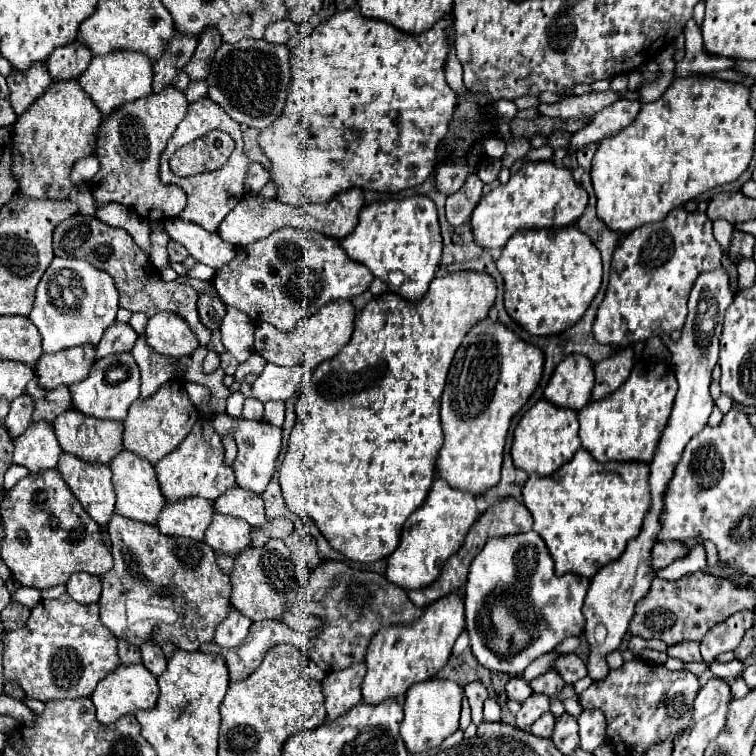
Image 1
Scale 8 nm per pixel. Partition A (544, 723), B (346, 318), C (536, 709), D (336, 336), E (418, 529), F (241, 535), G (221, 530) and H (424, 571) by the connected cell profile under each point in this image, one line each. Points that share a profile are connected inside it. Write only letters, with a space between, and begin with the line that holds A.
A
B D
C
E H
F G

